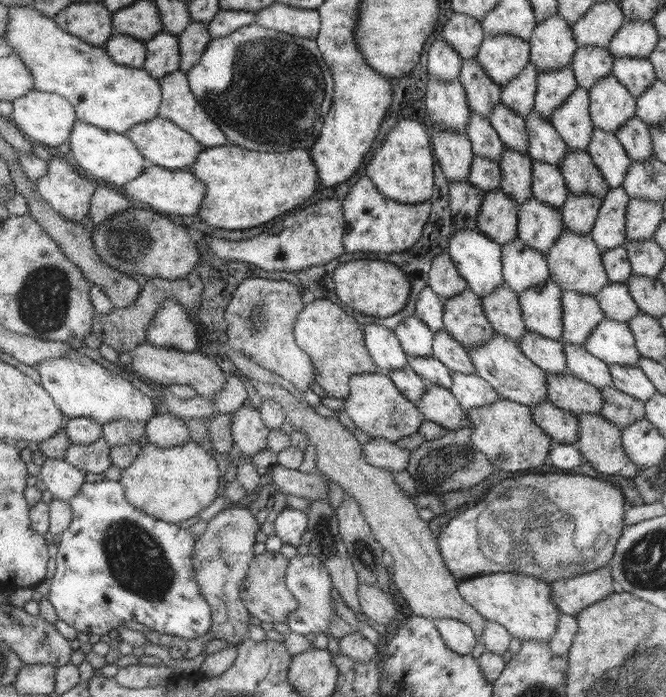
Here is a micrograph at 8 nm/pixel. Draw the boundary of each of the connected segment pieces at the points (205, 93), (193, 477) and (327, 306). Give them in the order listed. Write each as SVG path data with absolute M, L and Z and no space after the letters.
M255 22L244 25L223 38L211 39L206 50L202 53L200 61L187 72L187 78L192 94L199 100L200 106L206 110L208 116L213 118L214 122L218 124L218 128L226 134L229 143L258 152L279 153L296 150L296 148L306 148L306 150L310 150L314 141L320 136L320 129L323 127L324 118L326 118L326 114L328 114L330 110L332 94L334 94L335 88L332 73L328 68L327 62L322 58L322 53L320 52L316 39L298 38L290 34L280 33L276 30L264 28Z
M150 442L146 443L138 456L124 469L121 469L120 482L124 488L127 501L142 513L172 524L189 524L198 518L198 513L204 510L218 496L220 488L220 470L214 455L202 448L202 444L188 442L170 448L160 448Z
M318 299L305 306L296 320L293 328L296 344L312 359L315 369L315 382L334 398L347 399L350 394L350 378L356 374L376 373L376 364L366 348L364 338L364 325L354 317L349 316L339 305L330 300Z

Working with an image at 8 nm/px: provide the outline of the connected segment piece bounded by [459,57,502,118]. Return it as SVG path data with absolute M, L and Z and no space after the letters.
M477 57L463 60L459 79L466 89L470 110L489 118L490 111L501 101L500 85L490 79Z

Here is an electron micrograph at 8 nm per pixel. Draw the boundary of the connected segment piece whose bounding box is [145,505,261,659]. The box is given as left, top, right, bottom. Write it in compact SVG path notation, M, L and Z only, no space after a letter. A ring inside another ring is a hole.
M227 506L208 522L206 530L196 538L196 545L192 549L194 554L194 576L200 586L200 594L212 608L212 624L210 630L195 639L179 640L174 635L162 634L154 629L146 632L151 644L172 647L180 645L184 658L196 658L206 648L210 640L224 639L230 645L238 645L248 638L249 610L241 598L241 584L248 573L250 563L255 557L254 544L256 533L261 529L255 518L256 511L251 508Z

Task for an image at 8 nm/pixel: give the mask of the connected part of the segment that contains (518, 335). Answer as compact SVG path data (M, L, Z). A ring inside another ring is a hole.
M505 283L481 298L487 319L496 333L520 342L526 333L519 296Z

